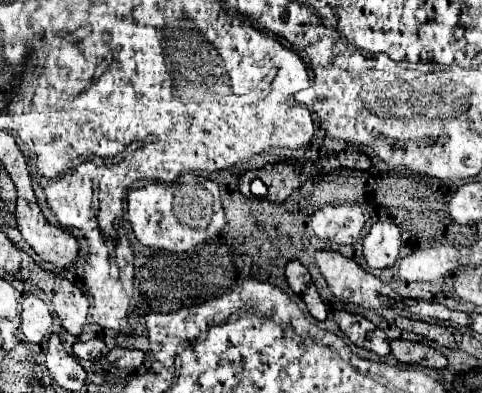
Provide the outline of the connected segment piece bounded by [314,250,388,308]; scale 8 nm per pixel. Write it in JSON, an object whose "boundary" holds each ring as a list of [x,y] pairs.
{"boundary":[[[320,250],[314,258],[336,298],[362,308],[378,308],[382,296],[388,296],[388,286],[384,282],[362,270],[354,260],[344,258],[340,252]]]}

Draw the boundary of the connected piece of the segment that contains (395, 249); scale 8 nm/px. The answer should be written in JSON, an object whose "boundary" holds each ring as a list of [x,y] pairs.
{"boundary":[[[376,222],[362,242],[364,258],[370,268],[394,266],[400,252],[400,230],[392,222]]]}

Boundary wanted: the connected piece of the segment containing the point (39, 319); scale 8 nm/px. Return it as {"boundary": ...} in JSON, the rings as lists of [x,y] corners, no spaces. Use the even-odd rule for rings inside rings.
{"boundary":[[[30,294],[22,302],[20,318],[22,318],[22,332],[28,338],[28,342],[42,344],[52,328],[52,314],[48,306],[38,296]]]}

